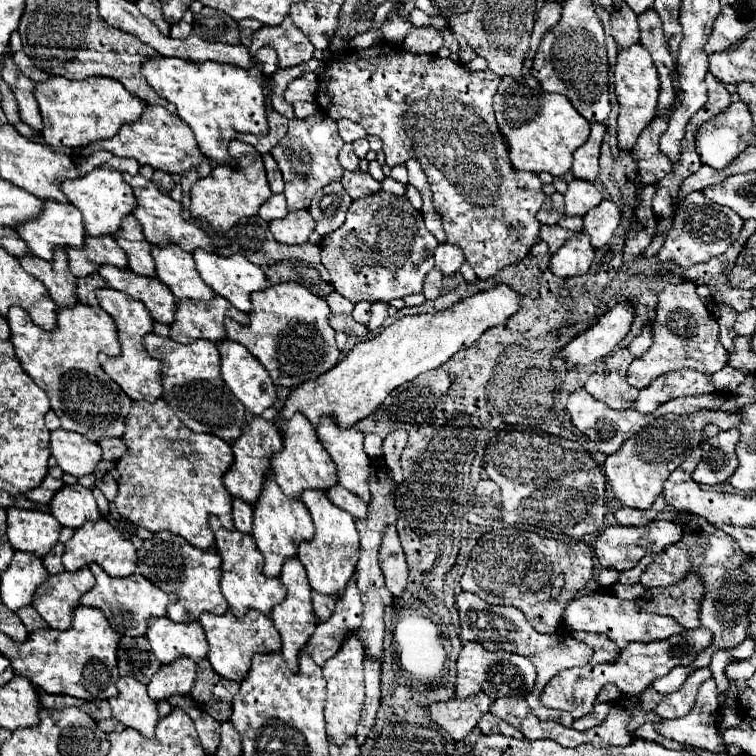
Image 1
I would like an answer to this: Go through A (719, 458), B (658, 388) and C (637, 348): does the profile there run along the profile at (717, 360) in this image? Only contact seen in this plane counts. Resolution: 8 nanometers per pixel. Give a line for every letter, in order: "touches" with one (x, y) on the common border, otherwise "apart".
A: apart
B: touches (674, 373)
C: touches (651, 343)

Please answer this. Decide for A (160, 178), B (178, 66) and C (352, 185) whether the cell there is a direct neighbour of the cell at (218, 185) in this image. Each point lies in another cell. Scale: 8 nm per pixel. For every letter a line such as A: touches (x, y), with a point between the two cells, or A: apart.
A: apart
B: touches (228, 154)
C: apart

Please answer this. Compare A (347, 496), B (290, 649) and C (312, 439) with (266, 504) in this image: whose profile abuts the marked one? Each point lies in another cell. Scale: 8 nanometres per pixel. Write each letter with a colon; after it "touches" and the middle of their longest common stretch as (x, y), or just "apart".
A: apart
B: touches (283, 563)
C: touches (280, 488)

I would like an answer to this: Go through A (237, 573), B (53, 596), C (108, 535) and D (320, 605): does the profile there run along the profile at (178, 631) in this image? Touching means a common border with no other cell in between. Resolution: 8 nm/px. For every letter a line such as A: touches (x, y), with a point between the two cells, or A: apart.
A: apart
B: apart
C: apart
D: apart

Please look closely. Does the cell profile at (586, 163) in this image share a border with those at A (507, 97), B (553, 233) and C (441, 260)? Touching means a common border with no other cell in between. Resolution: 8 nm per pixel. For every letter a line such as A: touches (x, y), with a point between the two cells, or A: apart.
A: touches (580, 146)
B: apart
C: apart

